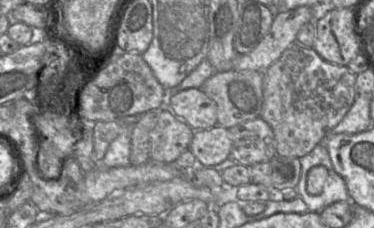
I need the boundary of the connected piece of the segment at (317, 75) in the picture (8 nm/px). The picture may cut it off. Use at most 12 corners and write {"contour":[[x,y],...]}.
{"contour":[[297,41],[263,72],[276,155],[310,153],[357,95]]}

